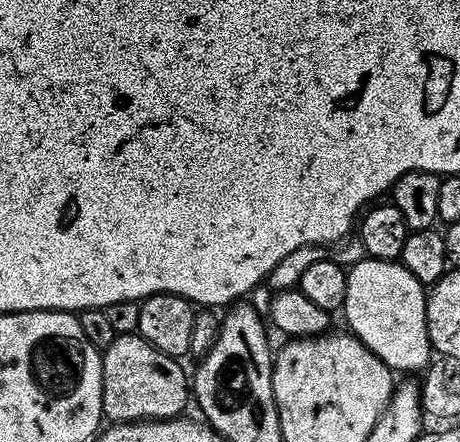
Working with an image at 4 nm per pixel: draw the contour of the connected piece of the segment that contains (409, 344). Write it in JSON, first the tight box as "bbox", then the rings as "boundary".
{"bbox":[342,258,433,372],"boundary":[[[362,258],[347,268],[346,297],[342,308],[342,316],[348,324],[347,330],[356,335],[369,349],[391,367],[393,372],[423,372],[433,358],[432,343],[428,339],[426,329],[426,287],[419,283],[406,269],[404,264],[391,259]]]}

